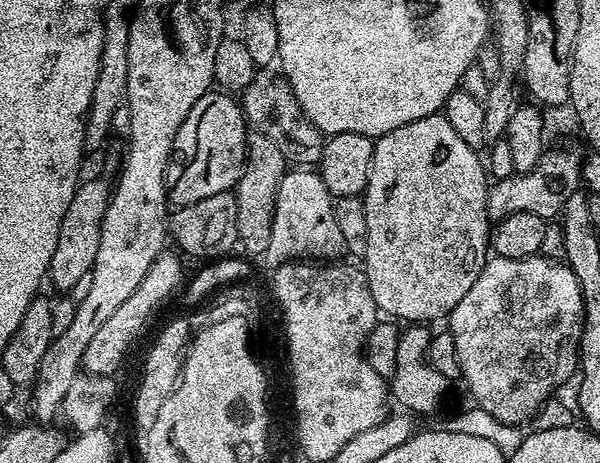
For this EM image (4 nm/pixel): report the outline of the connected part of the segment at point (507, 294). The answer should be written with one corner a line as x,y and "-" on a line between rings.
543,256
510,260
489,257
470,292
458,300
446,319
447,333
458,348
460,378
468,385
479,409
490,412
494,420
520,426
531,419
543,402
578,370
580,337
584,331
584,297
571,268
563,261
550,262

